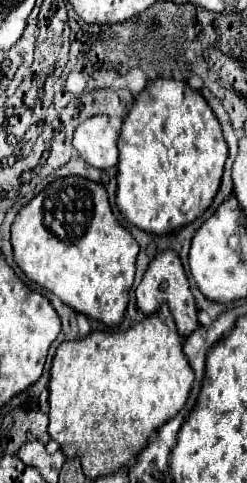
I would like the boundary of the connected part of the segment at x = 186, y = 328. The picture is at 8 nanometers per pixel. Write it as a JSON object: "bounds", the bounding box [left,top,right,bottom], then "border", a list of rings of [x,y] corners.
{"bounds":[135,250,199,336],"border":[[[163,250],[153,258],[147,272],[143,274],[141,284],[135,290],[135,296],[137,296],[137,306],[139,306],[139,310],[143,314],[153,314],[161,304],[167,304],[173,318],[175,318],[177,332],[181,336],[189,336],[193,330],[197,330],[197,326],[199,326],[197,304],[195,304],[195,298],[193,298],[193,294],[189,290],[189,280],[185,276],[183,264],[181,264],[179,256],[173,250]]]}

